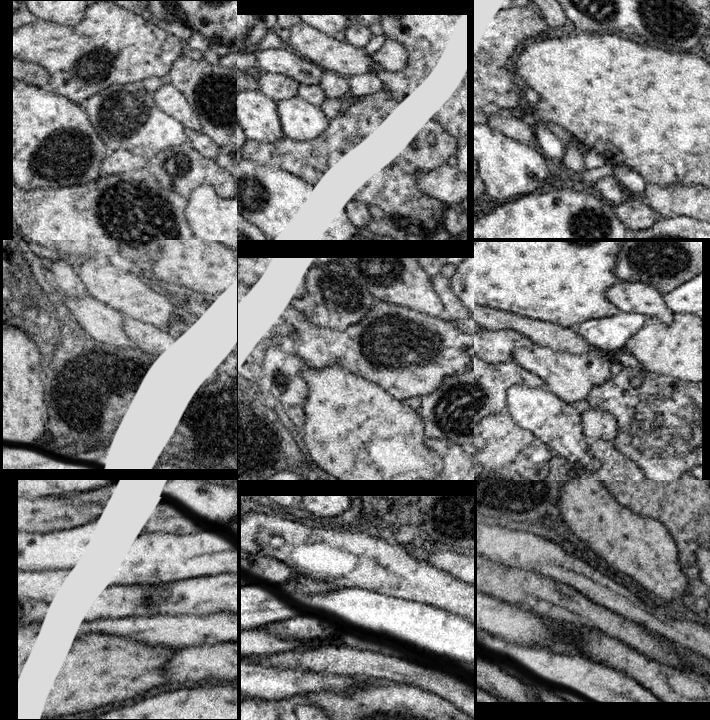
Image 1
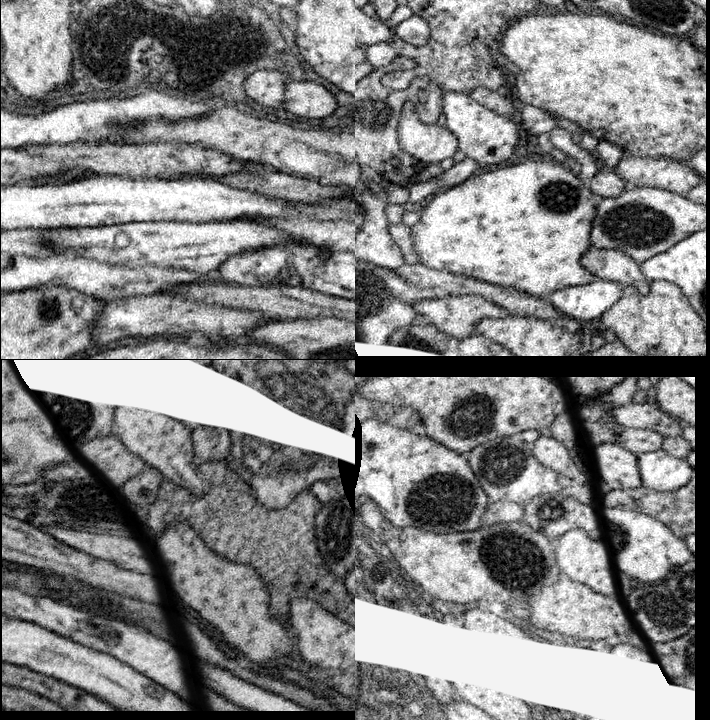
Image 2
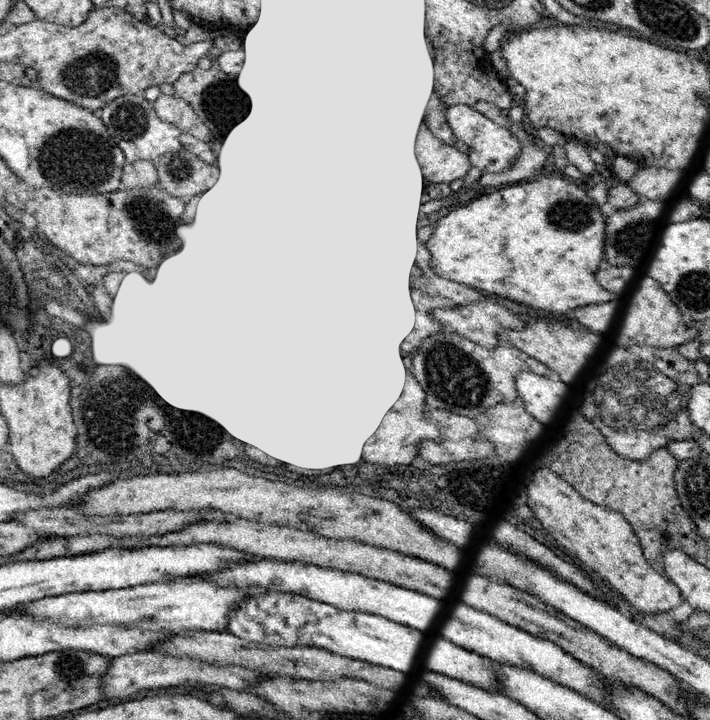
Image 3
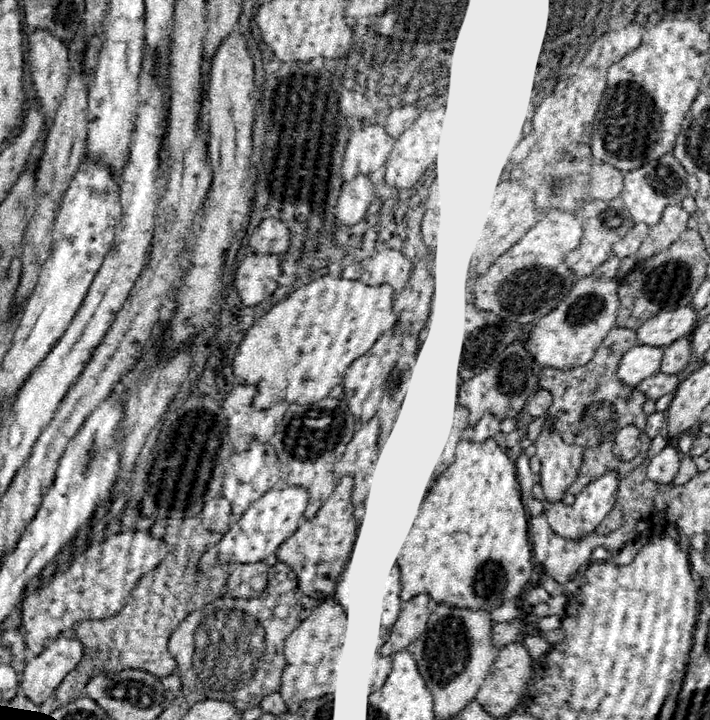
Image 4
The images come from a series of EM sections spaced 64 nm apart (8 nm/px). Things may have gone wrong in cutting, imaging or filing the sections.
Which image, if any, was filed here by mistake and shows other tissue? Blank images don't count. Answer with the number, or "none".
none

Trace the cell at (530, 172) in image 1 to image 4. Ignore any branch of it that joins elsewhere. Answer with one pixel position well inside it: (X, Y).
(591, 506)

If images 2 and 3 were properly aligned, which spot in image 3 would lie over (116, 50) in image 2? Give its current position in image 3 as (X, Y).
(118, 419)

